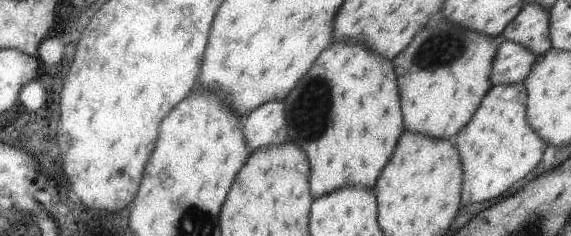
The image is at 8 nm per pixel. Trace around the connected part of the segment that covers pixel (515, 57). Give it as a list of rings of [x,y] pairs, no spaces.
[[[501,38],[495,61],[492,62],[492,84],[524,82],[539,57],[521,43]]]

